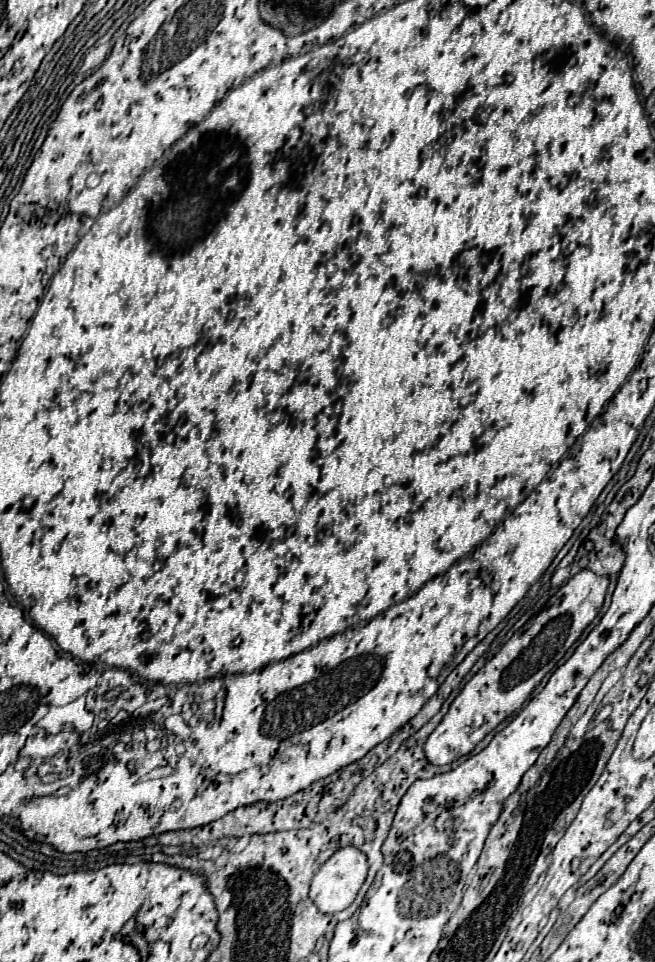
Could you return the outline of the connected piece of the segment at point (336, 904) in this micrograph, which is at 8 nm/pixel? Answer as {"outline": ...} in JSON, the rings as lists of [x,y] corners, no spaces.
{"outline":[[[352,846],[340,848],[316,872],[316,876],[312,880],[312,886],[310,886],[310,900],[318,906],[320,912],[324,912],[324,914],[336,914],[336,912],[348,908],[354,902],[360,886],[366,880],[366,874],[368,874],[366,854],[362,854],[358,848],[352,848]]]}

